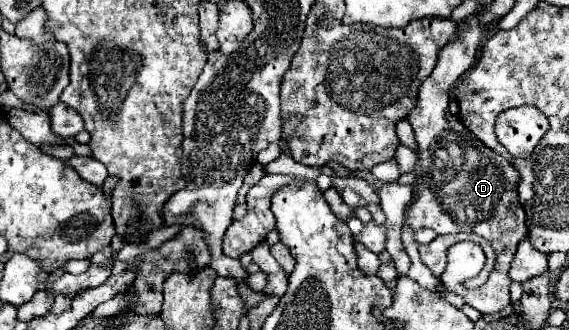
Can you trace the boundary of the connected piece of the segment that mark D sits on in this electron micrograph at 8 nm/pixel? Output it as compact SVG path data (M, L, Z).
M476 16L460 22L460 36L456 42L446 44L438 54L438 64L434 72L424 80L418 92L418 104L408 116L418 142L418 160L414 172L418 180L414 182L418 190L416 202L408 208L406 222L412 230L432 228L436 234L478 234L488 240L496 252L496 264L484 286L476 290L462 290L460 296L466 304L482 314L494 314L510 306L510 282L508 270L520 240L528 234L526 214L518 202L518 170L500 154L484 146L474 138L468 128L454 118L448 110L450 90L454 82L476 62L476 52L482 40L482 26Z

